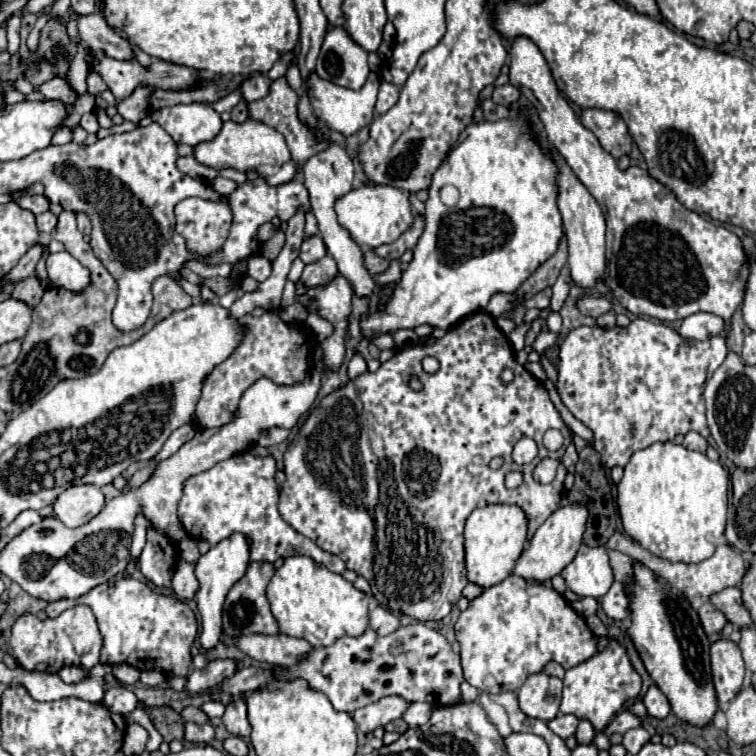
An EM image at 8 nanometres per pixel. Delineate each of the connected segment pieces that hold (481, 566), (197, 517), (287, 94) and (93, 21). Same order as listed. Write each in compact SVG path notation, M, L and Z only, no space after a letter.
M486 505L478 507L466 519L464 529L464 551L466 551L466 571L468 581L488 589L508 577L524 551L526 541L526 517L516 505Z
M238 453L226 461L220 461L212 469L188 477L184 481L184 495L178 503L178 517L184 529L194 539L206 539L210 545L220 543L232 533L240 531L252 539L250 561L286 559L292 555L312 557L316 563L328 567L334 573L342 573L344 561L332 553L324 553L316 543L292 529L278 513L278 485L274 481L276 463L272 455L254 457L250 453Z
M280 77L280 79L276 79L272 83L270 93L264 99L248 103L248 117L254 119L254 121L264 123L264 125L268 125L268 127L272 127L276 131L280 131L284 135L290 151L292 151L292 159L296 161L298 169L302 169L302 165L304 165L306 159L310 159L312 155L316 155L318 151L322 151L326 147L326 141L322 141L322 143L314 141L314 135L310 133L310 129L300 123L298 113L296 113L296 105L298 105L298 93L288 87L288 83L286 83L284 77Z
M100 11L78 17L78 31L88 49L102 49L108 57L116 57L120 61L128 61L128 57L136 59L132 53L132 43L118 35L102 17Z

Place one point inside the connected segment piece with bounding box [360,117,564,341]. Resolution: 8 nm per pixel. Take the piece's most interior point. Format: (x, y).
(506, 224)

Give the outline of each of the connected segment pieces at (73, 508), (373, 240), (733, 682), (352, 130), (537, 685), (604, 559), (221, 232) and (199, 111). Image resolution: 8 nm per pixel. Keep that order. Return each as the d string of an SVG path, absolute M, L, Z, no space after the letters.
M72 485L54 503L54 515L66 527L80 527L104 507L104 493L96 485Z
M362 185L360 189L352 189L348 195L336 201L336 213L342 227L346 227L352 235L352 239L360 247L380 247L384 243L396 241L402 233L406 233L412 227L414 211L408 195L400 189L388 187L388 185Z
M718 639L710 649L712 677L720 705L726 705L740 693L744 683L744 661L740 649L730 639Z
M370 73L366 85L358 91L352 89L344 89L340 85L334 85L330 81L320 79L318 75L310 75L306 87L308 87L308 95L314 107L314 115L332 131L342 133L344 137L356 135L362 127L366 127L372 117L374 117L374 103L376 103L376 95L378 95L378 85L380 85L380 77L376 73Z
M546 673L530 675L518 691L518 701L528 717L552 721L560 709L560 679Z
M582 545L574 561L562 571L562 577L570 591L578 597L600 599L608 593L614 577L608 563L608 551L604 547Z
M190 197L180 201L174 211L176 231L186 237L190 251L198 255L210 255L226 241L232 223L232 213L226 199L216 203Z
M204 103L190 105L174 105L152 111L152 121L156 121L176 143L184 145L200 145L204 141L212 141L220 129L220 115Z

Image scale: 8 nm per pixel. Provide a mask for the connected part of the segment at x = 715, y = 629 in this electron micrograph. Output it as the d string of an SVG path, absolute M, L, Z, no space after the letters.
M706 601L700 609L698 609L698 617L702 621L702 627L708 635L714 635L714 633L720 633L726 625L726 617L710 603Z

